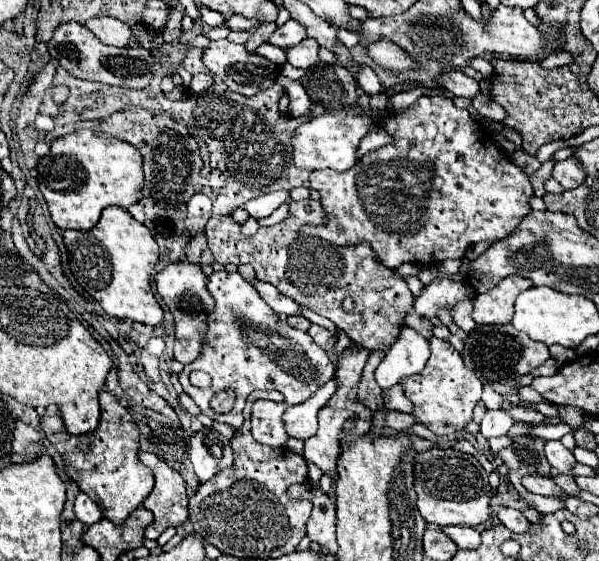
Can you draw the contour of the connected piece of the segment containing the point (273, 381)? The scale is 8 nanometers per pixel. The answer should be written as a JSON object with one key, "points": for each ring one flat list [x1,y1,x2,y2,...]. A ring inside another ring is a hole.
{"points":[[215,271,207,277,207,289,215,299,215,309,207,315,207,333,203,339,203,351,195,363,189,363,179,373,179,383,183,391,197,403,203,415,211,417,213,421,229,423,235,429,243,425,243,405,255,389,267,391,277,389,285,395,283,403,263,401,253,405,253,439,261,445,269,447,283,447,289,439,281,421,281,415,287,407,307,401,321,385,325,385,335,375,335,365,329,361,327,353,315,345,315,341,305,331,293,329,287,321,279,319,279,315,259,297,251,283,247,283,239,273],[201,369,213,377,213,383,207,389,193,387,189,383,189,373],[233,387,237,391,237,401,227,415,219,415,211,411,209,399,219,391]]}

